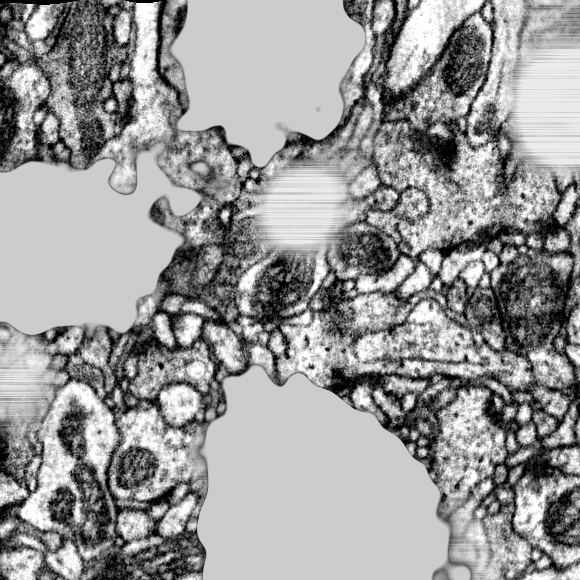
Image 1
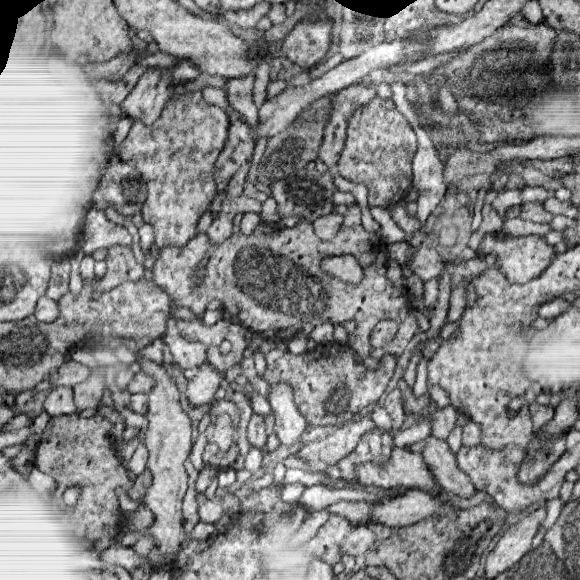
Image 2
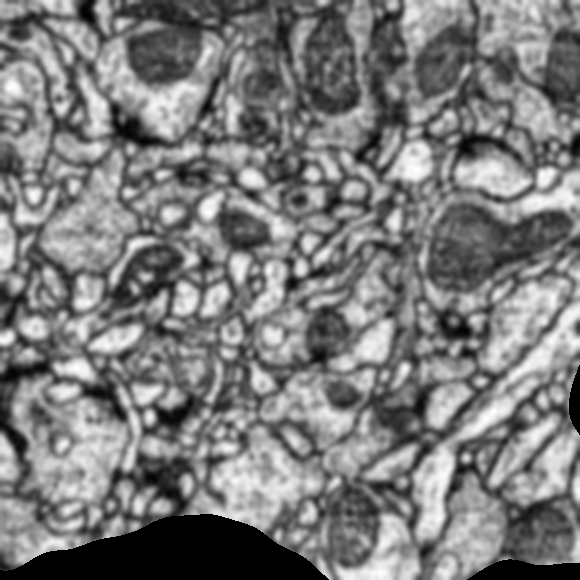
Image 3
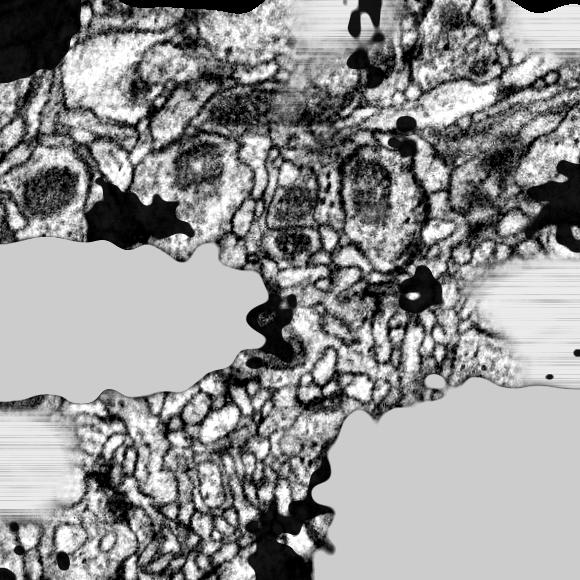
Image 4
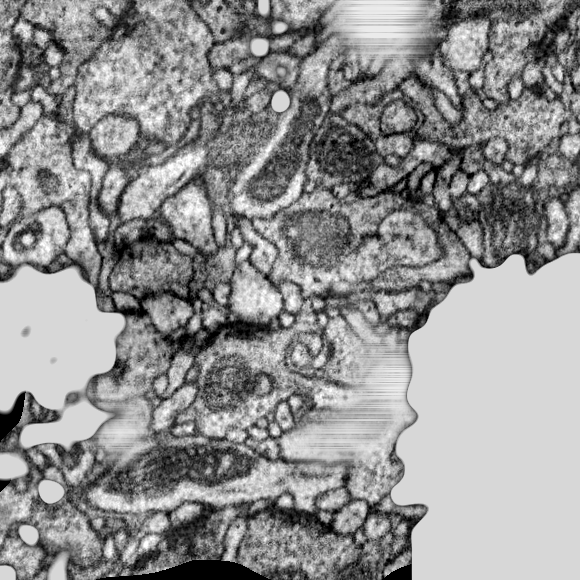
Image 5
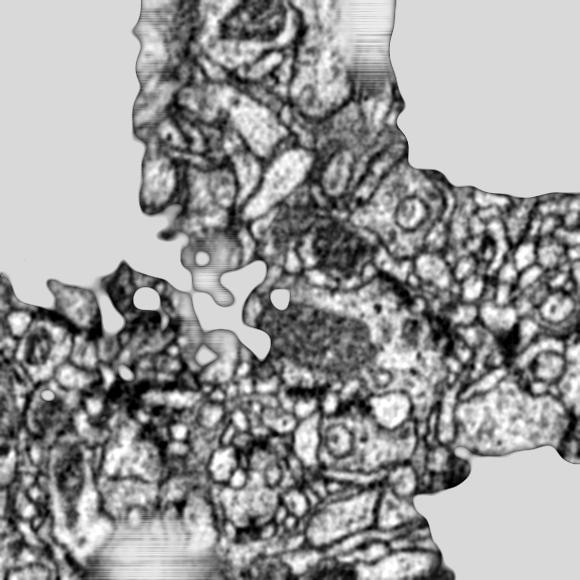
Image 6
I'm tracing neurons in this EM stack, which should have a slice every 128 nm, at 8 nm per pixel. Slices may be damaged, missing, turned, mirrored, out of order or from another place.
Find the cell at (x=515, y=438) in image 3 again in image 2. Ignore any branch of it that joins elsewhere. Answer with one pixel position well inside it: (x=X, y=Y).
(x=518, y=540)

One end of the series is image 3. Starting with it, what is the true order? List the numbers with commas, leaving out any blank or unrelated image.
3, 4, 2, 6, 5, 1

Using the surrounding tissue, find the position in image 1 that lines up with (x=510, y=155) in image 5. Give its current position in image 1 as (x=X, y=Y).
(x=525, y=241)

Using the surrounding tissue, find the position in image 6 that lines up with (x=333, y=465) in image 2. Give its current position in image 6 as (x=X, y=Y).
(x=367, y=513)

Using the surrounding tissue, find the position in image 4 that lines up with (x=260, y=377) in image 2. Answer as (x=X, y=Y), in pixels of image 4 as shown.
(x=254, y=434)

